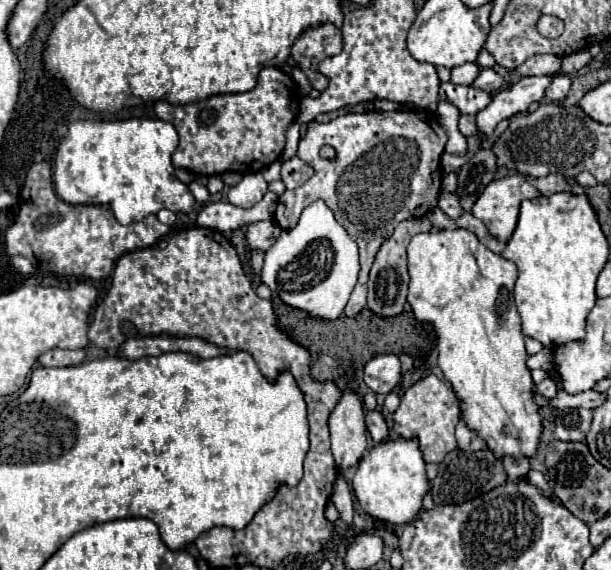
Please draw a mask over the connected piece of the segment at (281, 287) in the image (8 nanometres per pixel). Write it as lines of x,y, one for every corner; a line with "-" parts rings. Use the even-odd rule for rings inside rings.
317,200
311,206
307,206
295,228
281,232
275,244
265,252
265,264
261,272
263,284
267,284
273,292
277,292
285,304
323,320
337,320
341,316
357,284
357,276
359,276
357,244
349,238
345,228
333,218
333,212
325,206
323,200
-
319,240
329,242
333,252
333,264
329,268
329,276
325,274
317,284
319,254
313,252
311,246

